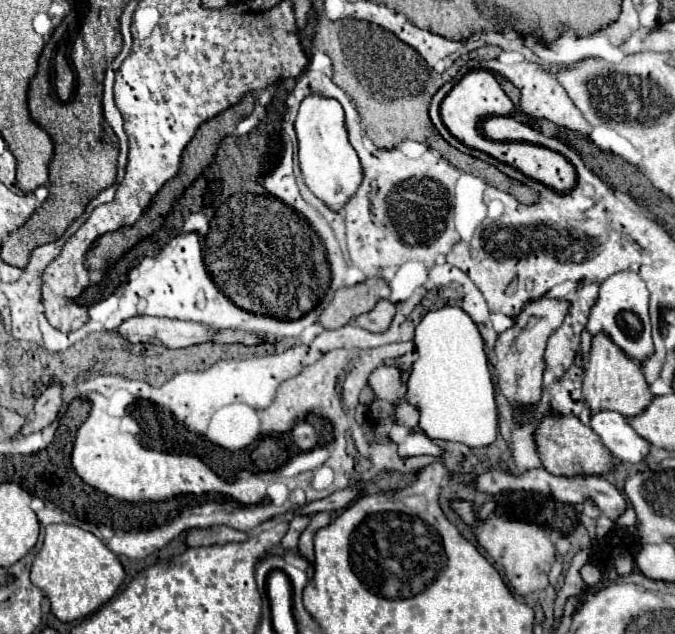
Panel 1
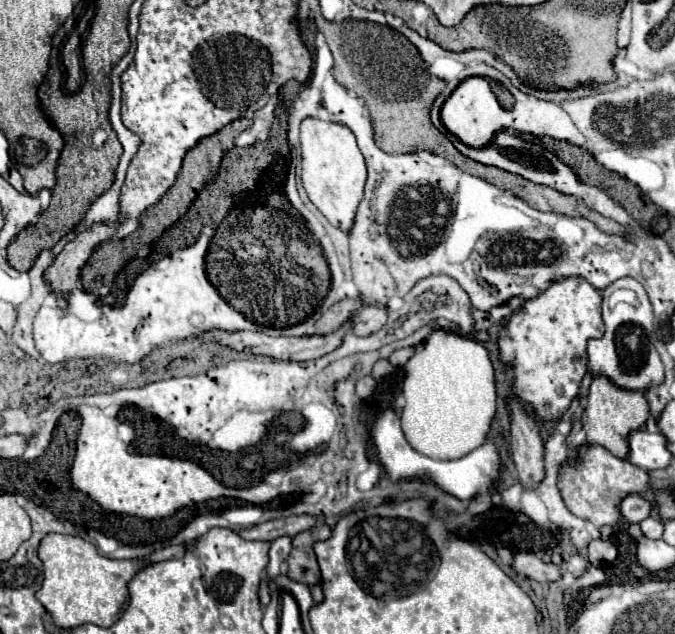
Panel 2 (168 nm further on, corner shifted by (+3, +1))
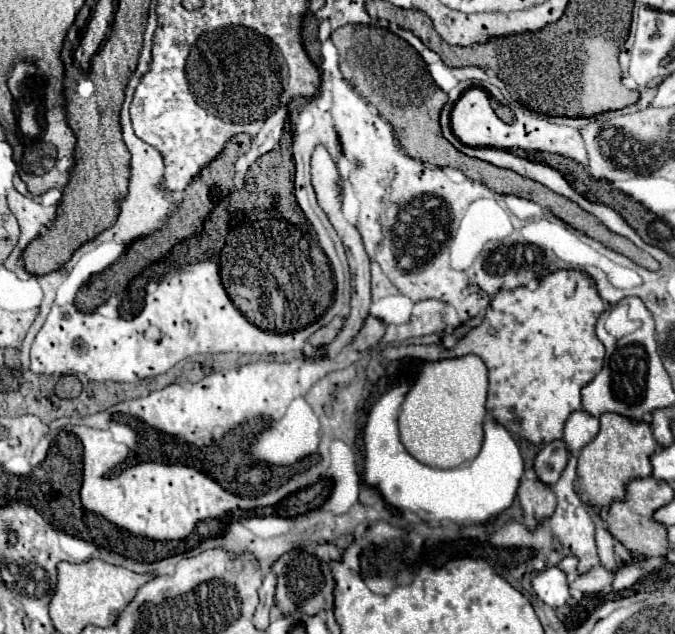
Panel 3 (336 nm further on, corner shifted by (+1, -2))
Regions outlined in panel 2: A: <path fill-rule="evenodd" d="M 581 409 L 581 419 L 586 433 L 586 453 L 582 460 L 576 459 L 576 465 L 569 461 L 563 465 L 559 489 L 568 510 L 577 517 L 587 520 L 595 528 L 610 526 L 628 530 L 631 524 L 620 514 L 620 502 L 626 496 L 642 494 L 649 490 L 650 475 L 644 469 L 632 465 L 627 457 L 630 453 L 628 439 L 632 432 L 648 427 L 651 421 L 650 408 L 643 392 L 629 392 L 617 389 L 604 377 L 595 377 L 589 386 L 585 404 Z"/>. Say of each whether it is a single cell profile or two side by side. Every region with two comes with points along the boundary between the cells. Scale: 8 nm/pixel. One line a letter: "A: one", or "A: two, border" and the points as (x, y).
A: two, border (586, 444), (599, 444), (615, 456), (626, 460)

